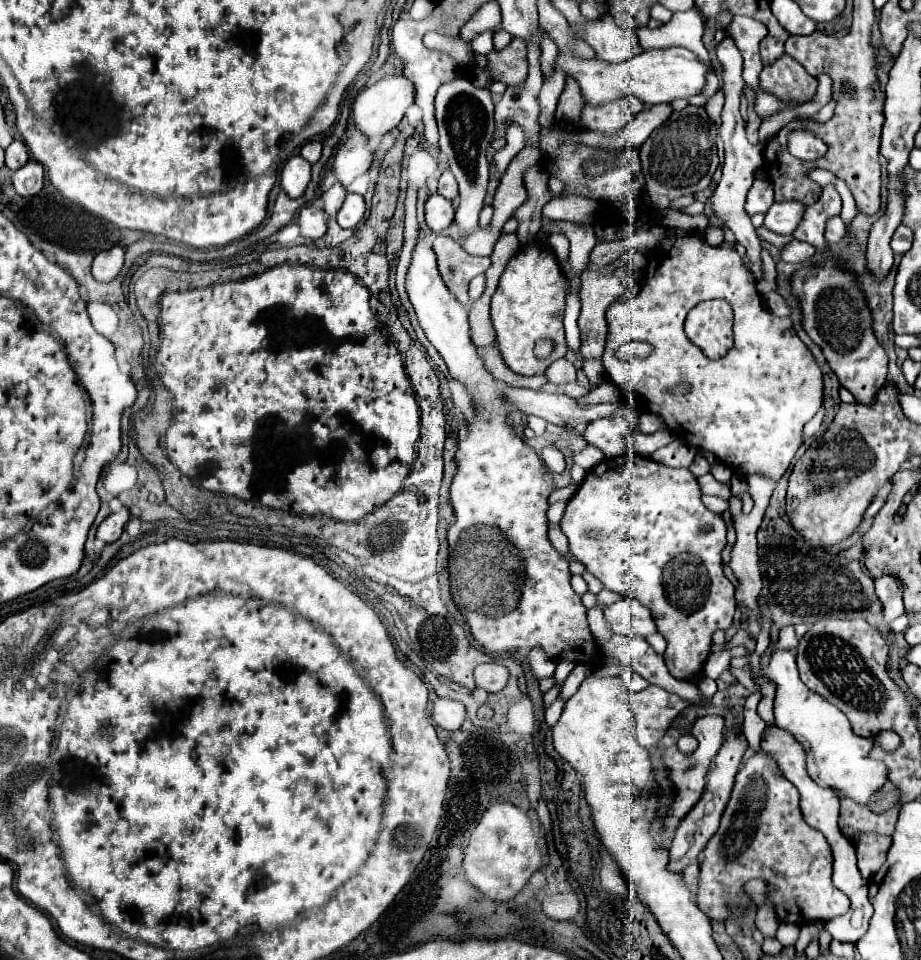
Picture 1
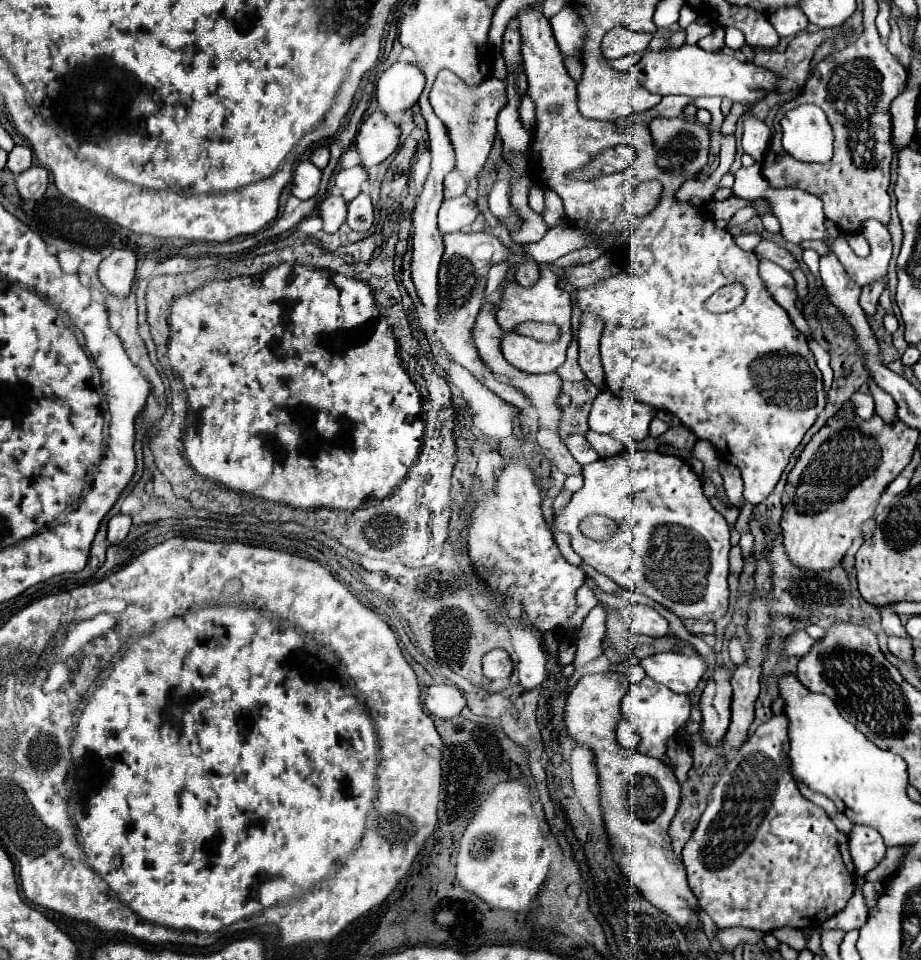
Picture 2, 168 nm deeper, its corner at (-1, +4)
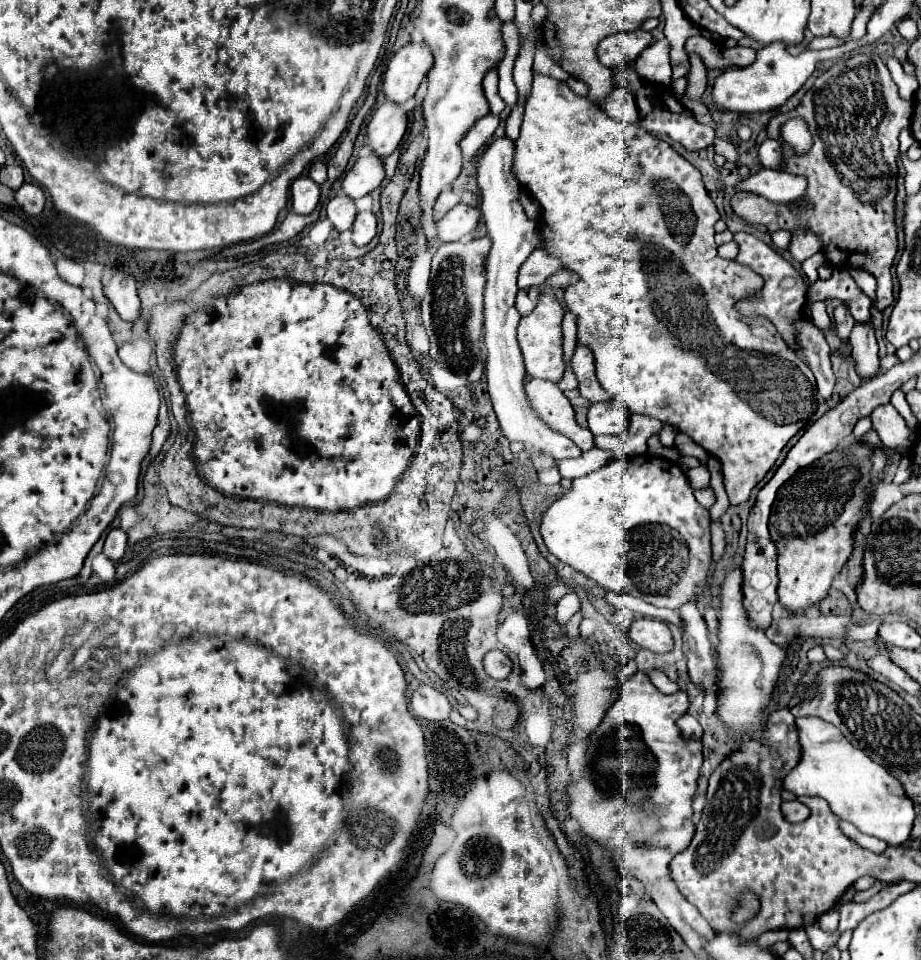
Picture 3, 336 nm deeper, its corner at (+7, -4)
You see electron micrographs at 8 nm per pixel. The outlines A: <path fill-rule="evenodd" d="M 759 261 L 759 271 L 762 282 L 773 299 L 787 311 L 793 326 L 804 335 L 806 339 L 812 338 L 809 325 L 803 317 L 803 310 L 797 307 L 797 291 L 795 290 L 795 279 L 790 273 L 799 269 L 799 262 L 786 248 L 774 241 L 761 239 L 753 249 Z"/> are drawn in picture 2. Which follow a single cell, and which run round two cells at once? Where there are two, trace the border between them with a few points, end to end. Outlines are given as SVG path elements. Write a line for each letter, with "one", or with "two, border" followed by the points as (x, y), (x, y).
A: two, border (760, 259), (771, 260), (790, 271)

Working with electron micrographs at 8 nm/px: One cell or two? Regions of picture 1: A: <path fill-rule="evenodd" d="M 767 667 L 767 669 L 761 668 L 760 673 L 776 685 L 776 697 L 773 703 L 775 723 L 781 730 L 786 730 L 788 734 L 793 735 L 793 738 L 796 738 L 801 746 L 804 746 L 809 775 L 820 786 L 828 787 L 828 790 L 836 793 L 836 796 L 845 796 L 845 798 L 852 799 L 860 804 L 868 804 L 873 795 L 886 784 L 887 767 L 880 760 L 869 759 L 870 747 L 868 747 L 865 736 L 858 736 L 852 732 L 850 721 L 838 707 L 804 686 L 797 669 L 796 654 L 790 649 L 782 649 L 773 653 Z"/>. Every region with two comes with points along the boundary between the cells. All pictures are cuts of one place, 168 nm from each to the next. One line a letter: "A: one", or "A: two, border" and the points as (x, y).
A: one

